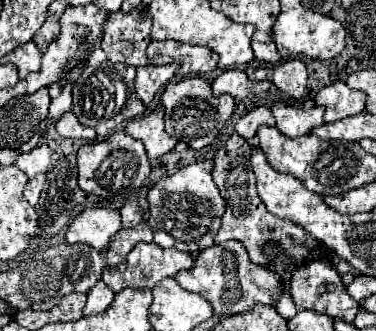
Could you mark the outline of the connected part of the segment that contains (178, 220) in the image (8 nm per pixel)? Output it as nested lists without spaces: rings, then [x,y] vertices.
[[[192,162],[180,168],[174,176],[160,180],[150,192],[148,224],[154,232],[154,242],[162,248],[178,248],[182,252],[200,252],[214,244],[214,236],[224,214],[224,200],[210,172],[212,162]]]

